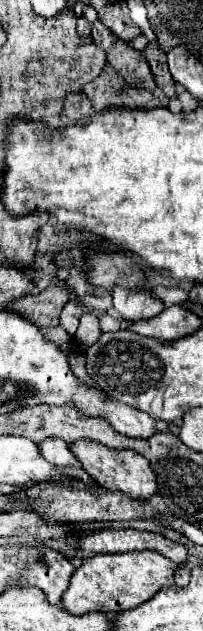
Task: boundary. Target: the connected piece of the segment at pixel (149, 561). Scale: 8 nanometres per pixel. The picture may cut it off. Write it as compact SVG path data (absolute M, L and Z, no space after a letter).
M154 550L126 554L96 554L86 558L72 574L72 582L64 592L62 604L70 614L120 614L150 600L160 588L174 584L176 564Z

